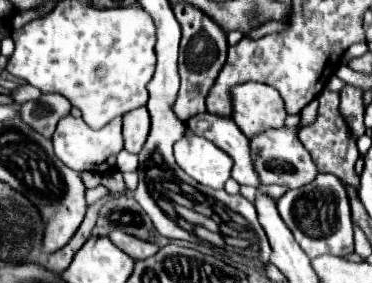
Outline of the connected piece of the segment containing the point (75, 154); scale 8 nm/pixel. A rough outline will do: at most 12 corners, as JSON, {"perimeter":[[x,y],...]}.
{"perimeter":[[64,116],[54,154],[76,172],[108,174],[122,150],[122,116],[100,130]]}

